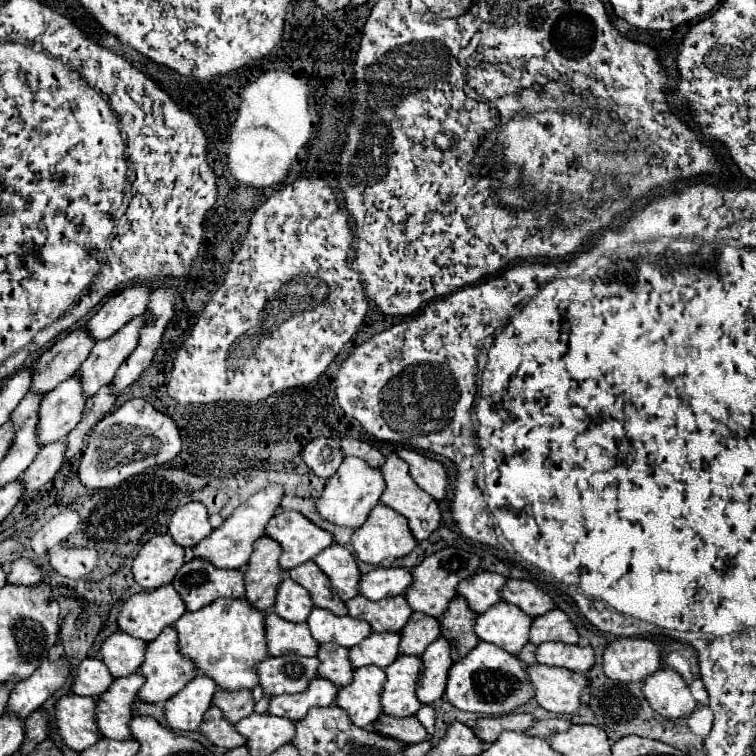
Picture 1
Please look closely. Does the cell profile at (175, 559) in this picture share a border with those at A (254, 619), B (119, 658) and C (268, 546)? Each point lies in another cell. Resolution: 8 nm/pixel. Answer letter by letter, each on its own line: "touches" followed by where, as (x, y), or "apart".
A: apart
B: apart
C: apart

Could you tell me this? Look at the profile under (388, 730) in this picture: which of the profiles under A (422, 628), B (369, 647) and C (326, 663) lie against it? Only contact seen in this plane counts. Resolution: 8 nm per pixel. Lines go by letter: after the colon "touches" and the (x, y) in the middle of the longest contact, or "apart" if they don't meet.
A: apart
B: apart
C: apart

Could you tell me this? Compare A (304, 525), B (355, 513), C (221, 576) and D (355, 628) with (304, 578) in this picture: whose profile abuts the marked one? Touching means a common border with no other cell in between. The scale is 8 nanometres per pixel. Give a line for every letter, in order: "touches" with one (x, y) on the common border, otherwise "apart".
A: touches (300, 564)
B: apart
C: apart
D: touches (330, 611)

